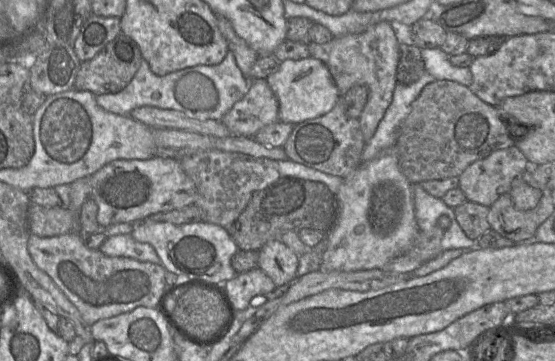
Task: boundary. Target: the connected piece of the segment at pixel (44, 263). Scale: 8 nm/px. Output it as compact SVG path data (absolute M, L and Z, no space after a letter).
M77 231L53 237L39 237L30 234L27 248L37 267L52 278L90 326L98 320L129 312L139 306L154 308L167 285L165 280L167 270L162 264L138 261L129 257L107 256L99 249L88 248Z

